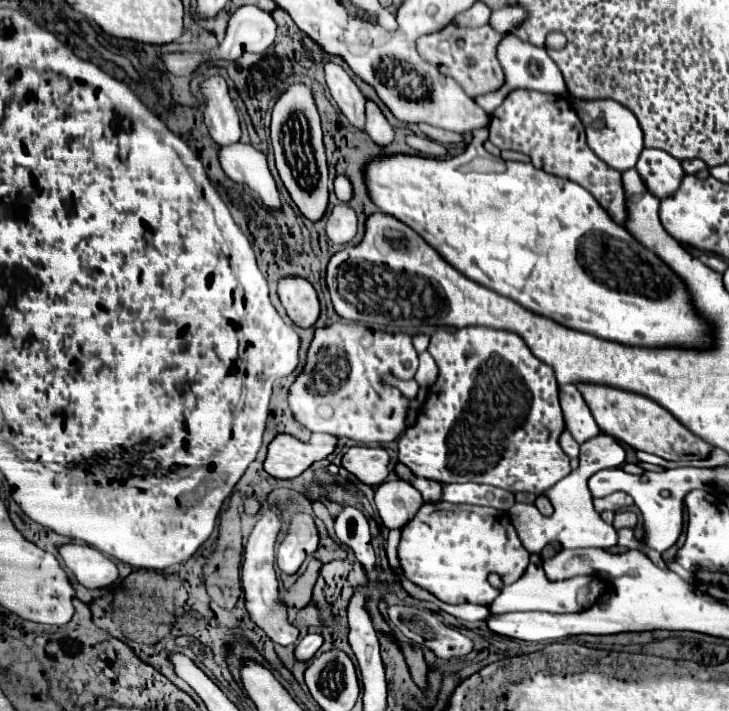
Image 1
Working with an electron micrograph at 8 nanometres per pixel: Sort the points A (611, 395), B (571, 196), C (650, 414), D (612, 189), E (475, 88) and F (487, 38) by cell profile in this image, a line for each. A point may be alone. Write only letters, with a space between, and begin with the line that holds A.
A C
B
D
E F

